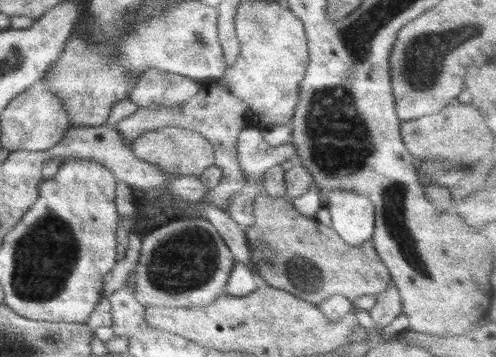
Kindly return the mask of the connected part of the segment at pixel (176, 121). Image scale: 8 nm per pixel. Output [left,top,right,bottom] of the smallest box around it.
[115,80,246,211]

